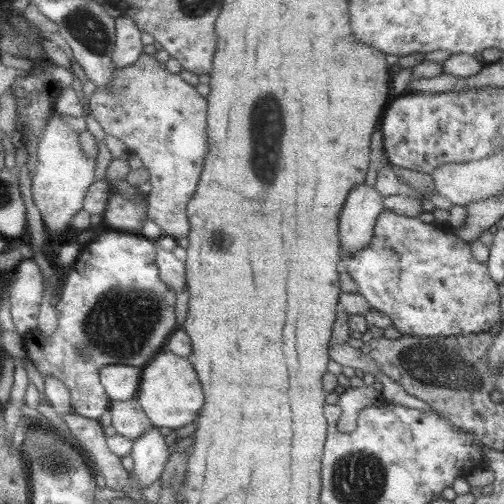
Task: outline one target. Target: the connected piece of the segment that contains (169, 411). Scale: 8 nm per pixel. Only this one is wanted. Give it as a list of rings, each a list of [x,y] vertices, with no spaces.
[[[164,349],[142,367],[135,398],[152,426],[170,429],[181,428],[195,420],[204,403],[202,384],[190,361]]]

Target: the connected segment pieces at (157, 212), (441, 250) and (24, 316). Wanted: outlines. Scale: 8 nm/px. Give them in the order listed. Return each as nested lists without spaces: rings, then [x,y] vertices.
[[[142,52],[132,65],[114,69],[110,84],[92,92],[86,110],[106,134],[121,140],[132,154],[137,155],[143,168],[149,172],[151,189],[145,194],[147,219],[161,228],[162,234],[175,240],[188,237],[189,222],[185,208],[197,188],[205,153],[208,151],[206,97],[199,95],[195,87],[183,81],[177,73],[167,71],[164,62]]]
[[[384,210],[377,216],[375,225],[373,226],[373,236],[369,240],[369,246],[365,246],[363,250],[359,252],[353,252],[353,254],[340,254],[340,259],[345,264],[345,273],[351,277],[353,283],[357,287],[356,293],[359,296],[363,296],[369,304],[370,308],[382,312],[387,318],[391,319],[392,327],[396,328],[401,335],[411,336],[455,336],[464,335],[467,333],[485,332],[493,326],[501,316],[499,312],[499,298],[497,286],[498,284],[493,282],[489,277],[488,271],[484,263],[478,262],[473,259],[469,249],[470,244],[459,240],[455,236],[453,230],[449,227],[445,227],[436,222],[425,224],[421,222],[419,218],[411,216],[399,216],[393,212],[385,212]]]
[[[31,258],[22,259],[15,267],[15,281],[10,284],[12,315],[16,332],[23,338],[38,331],[43,277],[41,268]]]

